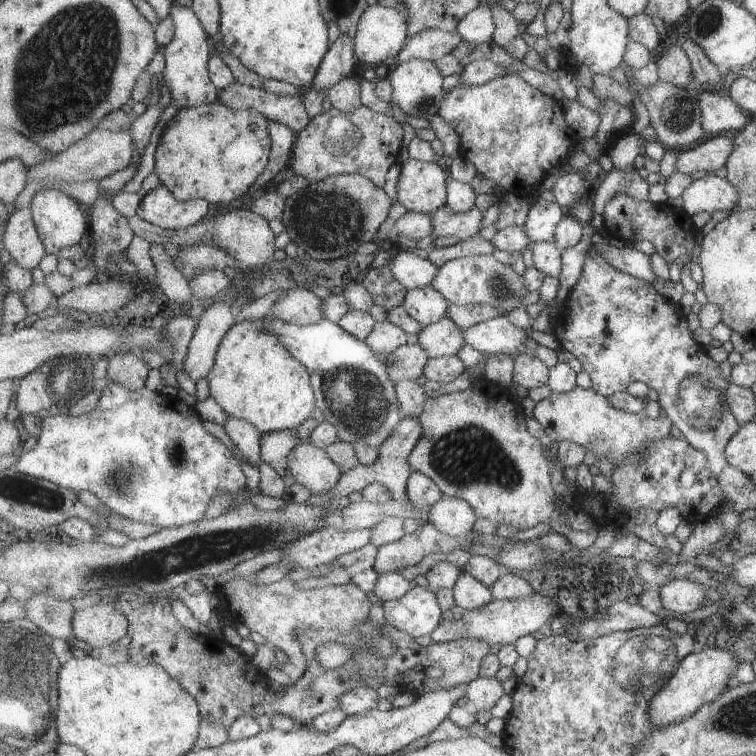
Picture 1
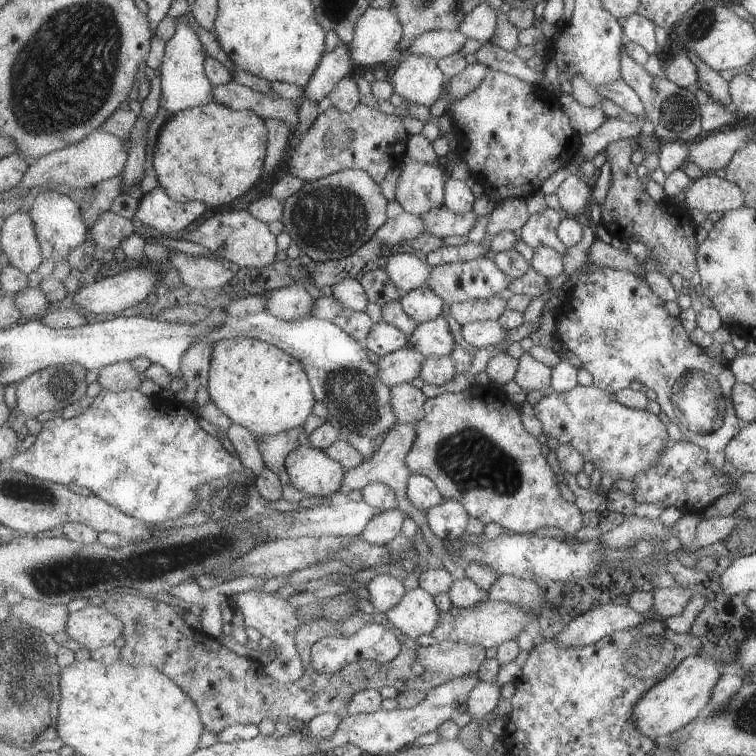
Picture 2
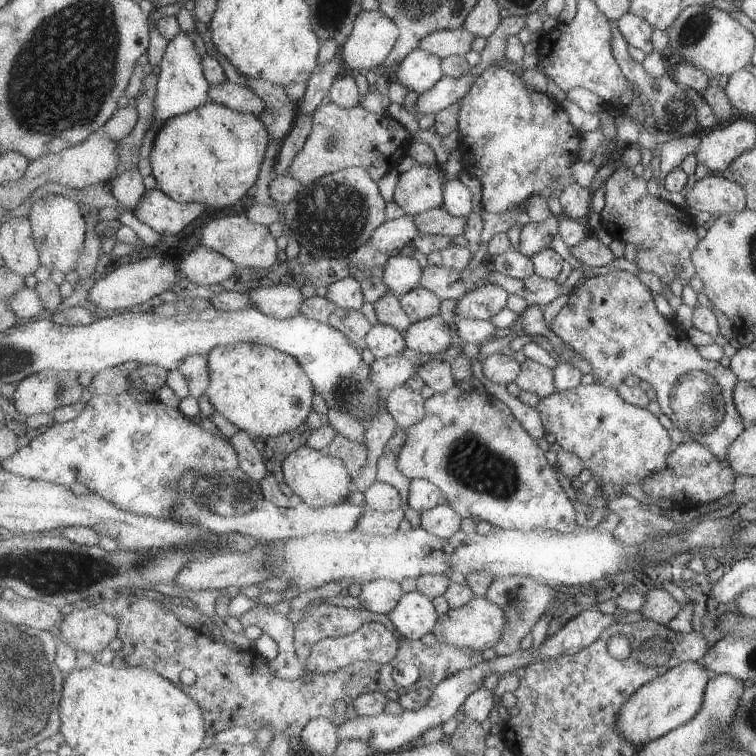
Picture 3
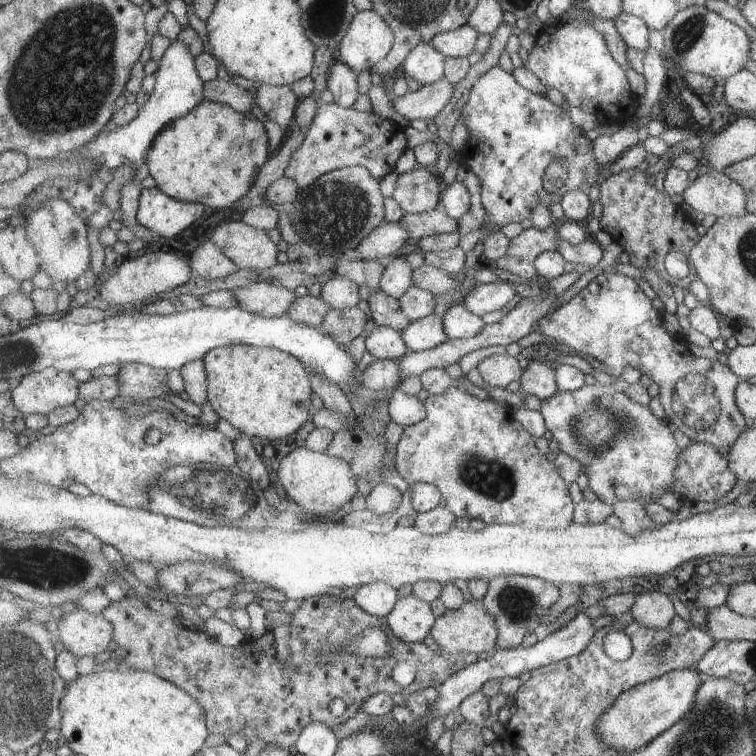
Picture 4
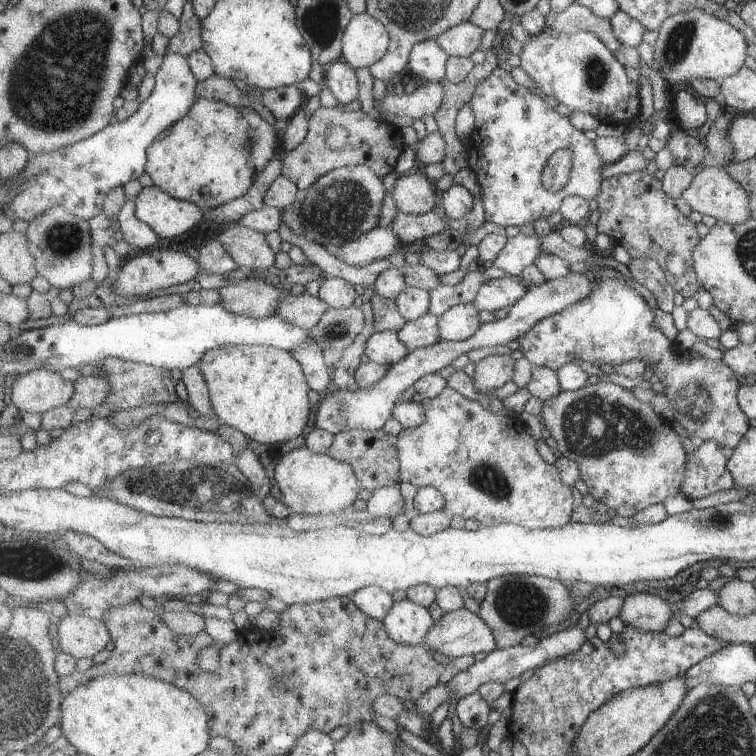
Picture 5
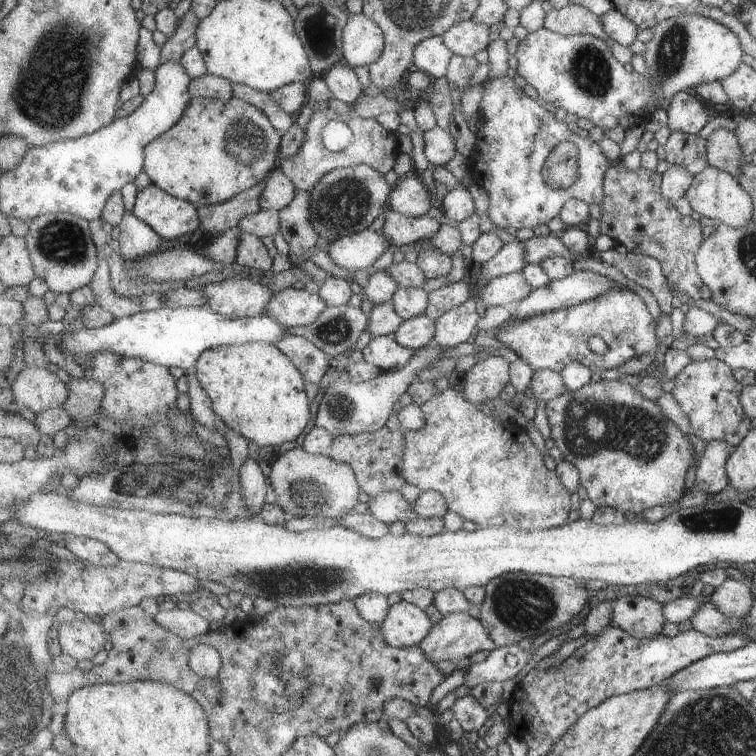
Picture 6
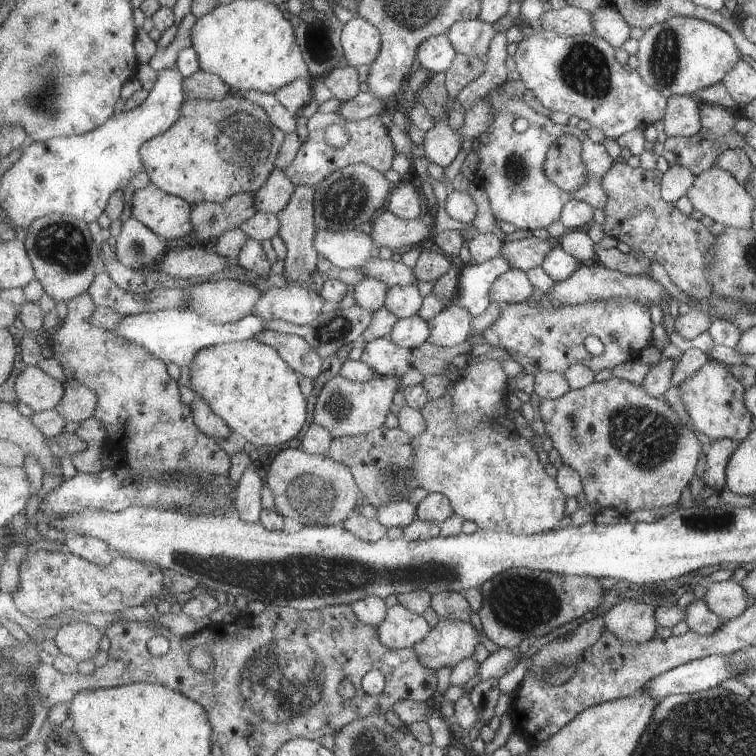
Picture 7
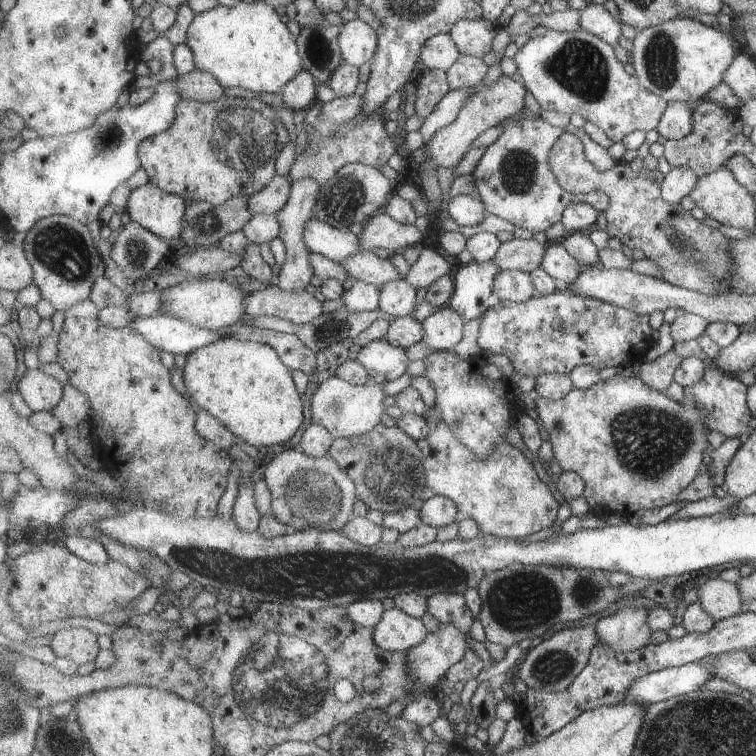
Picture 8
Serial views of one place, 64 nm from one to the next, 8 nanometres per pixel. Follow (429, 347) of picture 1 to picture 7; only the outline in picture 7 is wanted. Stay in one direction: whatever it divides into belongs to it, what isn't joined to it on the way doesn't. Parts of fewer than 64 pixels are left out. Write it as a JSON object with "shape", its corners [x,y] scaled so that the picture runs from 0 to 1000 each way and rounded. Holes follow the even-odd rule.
{"shape":[[[553,417],[528,422],[513,447],[529,459],[544,463],[562,455],[570,444],[567,427]]]}

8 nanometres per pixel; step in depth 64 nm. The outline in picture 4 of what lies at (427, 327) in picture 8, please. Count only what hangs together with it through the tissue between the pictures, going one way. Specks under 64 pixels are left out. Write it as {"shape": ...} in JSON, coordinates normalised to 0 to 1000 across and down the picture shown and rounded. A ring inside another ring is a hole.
{"shape":[[[612,399],[599,403],[585,419],[594,448],[622,448],[643,430],[639,421],[618,407]]]}

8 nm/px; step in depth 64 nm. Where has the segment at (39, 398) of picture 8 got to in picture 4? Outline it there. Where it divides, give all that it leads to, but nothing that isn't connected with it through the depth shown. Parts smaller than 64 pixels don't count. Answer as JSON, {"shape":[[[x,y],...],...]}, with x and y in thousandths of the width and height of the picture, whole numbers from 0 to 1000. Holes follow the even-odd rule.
{"shape":[[[60,488],[41,493],[17,508],[16,532],[30,549],[58,548],[78,538],[99,536],[106,522],[106,507],[94,493]]]}

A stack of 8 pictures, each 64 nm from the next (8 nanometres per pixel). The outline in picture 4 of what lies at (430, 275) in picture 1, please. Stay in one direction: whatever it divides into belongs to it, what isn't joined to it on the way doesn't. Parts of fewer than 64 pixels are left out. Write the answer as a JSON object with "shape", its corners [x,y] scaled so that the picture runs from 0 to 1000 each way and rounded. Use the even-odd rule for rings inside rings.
{"shape":[[[526,340],[512,352],[505,361],[501,381],[515,392],[529,396],[548,378],[546,358],[544,349],[540,349],[534,340]]]}

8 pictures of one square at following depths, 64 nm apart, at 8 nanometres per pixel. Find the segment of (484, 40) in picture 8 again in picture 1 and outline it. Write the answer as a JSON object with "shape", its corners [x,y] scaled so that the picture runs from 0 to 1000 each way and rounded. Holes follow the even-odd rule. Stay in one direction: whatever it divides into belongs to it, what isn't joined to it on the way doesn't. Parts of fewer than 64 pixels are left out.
{"shape":[[[565,38],[552,48],[541,50],[533,66],[526,71],[522,83],[532,83],[544,78],[562,78],[579,81],[595,73],[607,58],[612,58],[611,45],[586,38]]]}

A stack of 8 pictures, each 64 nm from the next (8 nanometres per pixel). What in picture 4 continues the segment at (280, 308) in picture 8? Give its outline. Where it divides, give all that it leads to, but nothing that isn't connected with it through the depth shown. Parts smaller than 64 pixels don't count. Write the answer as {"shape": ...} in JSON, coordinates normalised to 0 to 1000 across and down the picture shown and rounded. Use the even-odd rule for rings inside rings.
{"shape":[[[403,390],[392,394],[390,399],[381,405],[377,417],[394,427],[423,433],[438,409],[439,405],[433,402],[423,392]]]}

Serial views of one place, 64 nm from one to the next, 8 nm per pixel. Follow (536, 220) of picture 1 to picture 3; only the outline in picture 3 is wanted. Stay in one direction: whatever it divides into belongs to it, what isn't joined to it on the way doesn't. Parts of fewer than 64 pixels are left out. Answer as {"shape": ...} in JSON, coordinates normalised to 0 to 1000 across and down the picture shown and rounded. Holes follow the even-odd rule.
{"shape":[[[729,283],[718,295],[700,294],[689,302],[684,332],[705,341],[718,329],[734,329],[745,337],[750,349],[759,351],[761,341],[754,333],[754,325],[741,308],[741,292],[741,288]]]}

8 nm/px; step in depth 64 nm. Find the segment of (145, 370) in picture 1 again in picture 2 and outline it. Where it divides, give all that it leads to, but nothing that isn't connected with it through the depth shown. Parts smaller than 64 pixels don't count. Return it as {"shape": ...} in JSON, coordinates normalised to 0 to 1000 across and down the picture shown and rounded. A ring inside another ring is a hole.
{"shape":[[[171,478],[142,483],[131,489],[128,500],[135,515],[144,515],[149,519],[179,516],[187,511],[187,504],[189,504],[187,493]]]}

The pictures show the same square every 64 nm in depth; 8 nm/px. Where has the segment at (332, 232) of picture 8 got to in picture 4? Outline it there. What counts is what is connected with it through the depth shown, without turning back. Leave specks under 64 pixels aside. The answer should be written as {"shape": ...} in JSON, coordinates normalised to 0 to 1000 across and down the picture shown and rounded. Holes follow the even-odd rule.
{"shape":[[[507,294],[487,313],[483,313],[478,323],[474,323],[471,344],[496,345],[515,336],[525,336],[525,331],[538,320],[544,320],[544,312],[529,294]]]}

